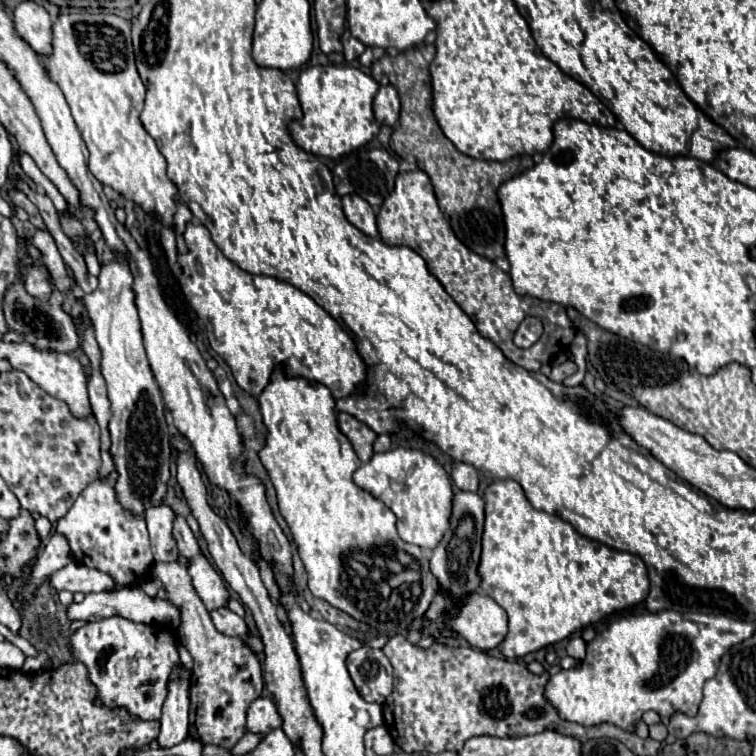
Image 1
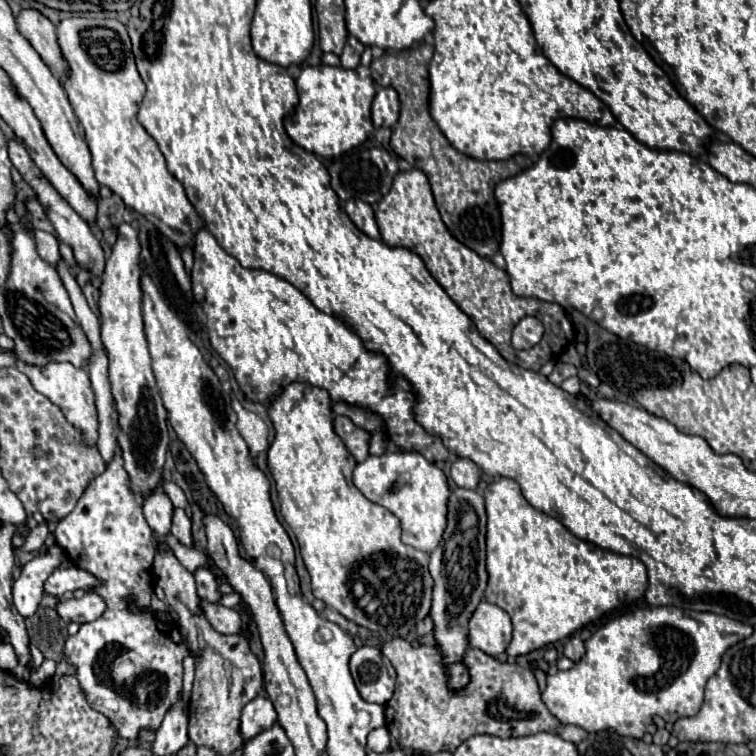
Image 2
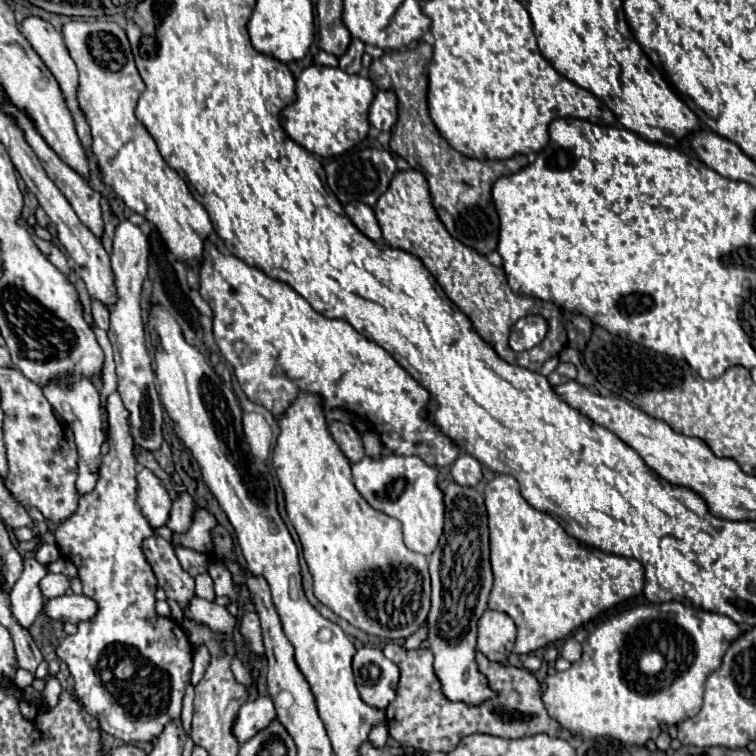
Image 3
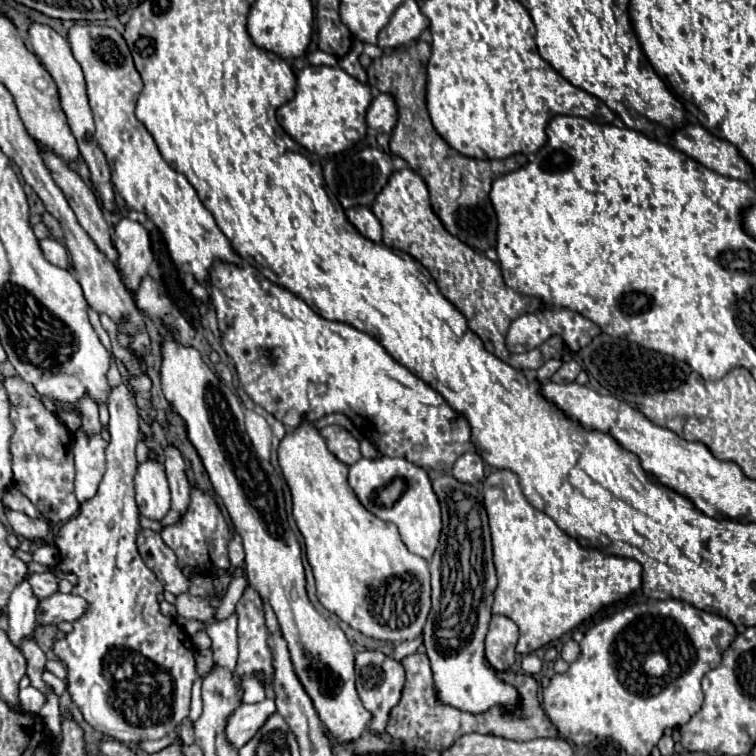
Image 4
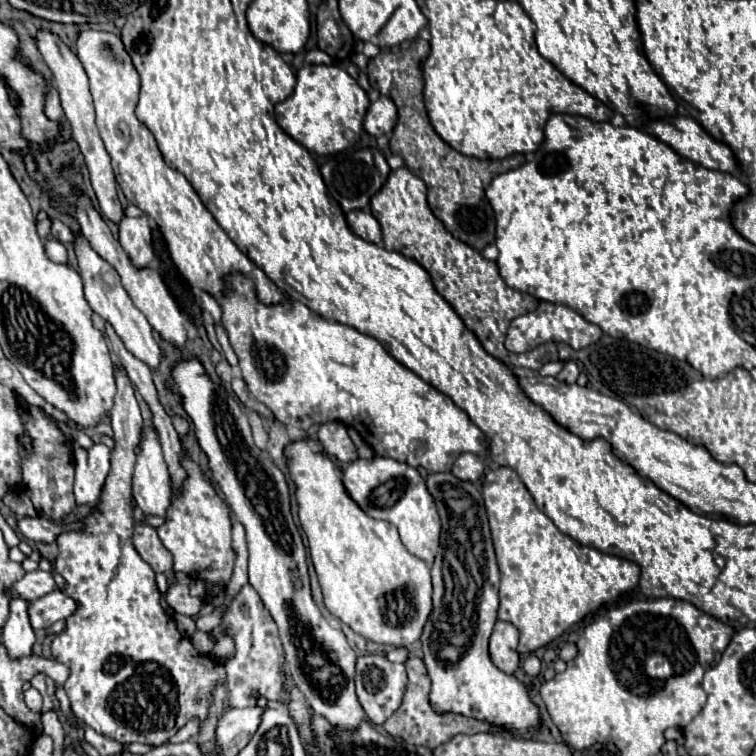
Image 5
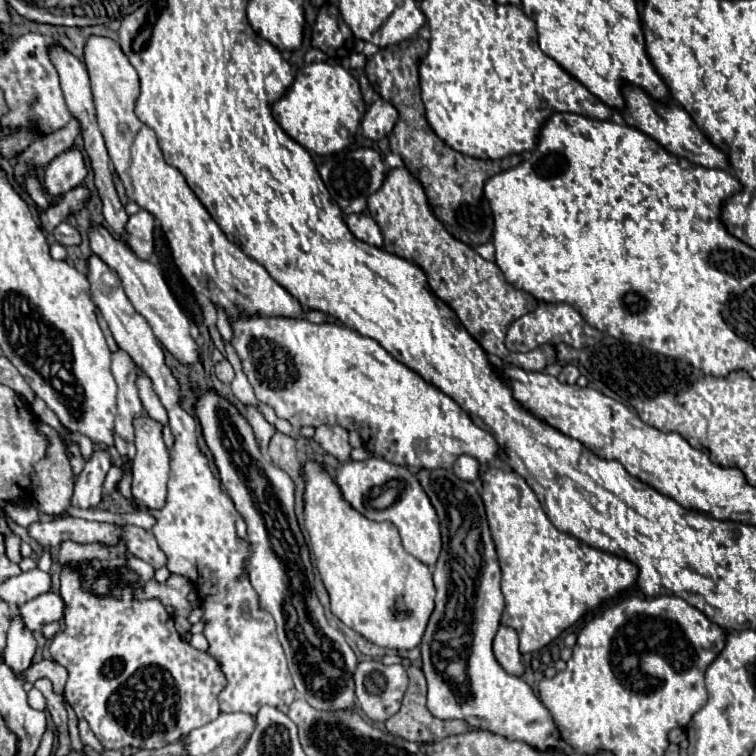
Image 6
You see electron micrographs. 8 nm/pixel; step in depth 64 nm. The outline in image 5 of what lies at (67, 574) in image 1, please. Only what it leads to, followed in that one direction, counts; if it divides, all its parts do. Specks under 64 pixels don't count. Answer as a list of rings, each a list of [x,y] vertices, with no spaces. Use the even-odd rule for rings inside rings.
[[[28,572],[22,580],[18,580],[12,586],[12,596],[24,596],[24,600],[38,600],[46,594],[50,594],[56,588],[56,582],[50,572]]]

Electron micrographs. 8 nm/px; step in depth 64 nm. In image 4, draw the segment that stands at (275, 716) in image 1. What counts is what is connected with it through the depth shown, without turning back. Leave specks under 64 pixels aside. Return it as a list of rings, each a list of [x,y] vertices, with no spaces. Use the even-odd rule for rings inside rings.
[[[266,698],[258,704],[240,704],[236,712],[230,716],[228,726],[226,726],[226,736],[230,744],[236,750],[242,748],[274,712],[276,712],[276,706],[272,698]]]

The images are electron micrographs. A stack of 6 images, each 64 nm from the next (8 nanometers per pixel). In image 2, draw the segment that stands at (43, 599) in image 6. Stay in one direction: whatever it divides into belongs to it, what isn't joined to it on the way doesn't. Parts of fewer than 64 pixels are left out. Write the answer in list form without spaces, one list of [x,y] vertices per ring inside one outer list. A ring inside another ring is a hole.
[[[88,592],[84,598],[72,598],[72,600],[60,600],[60,604],[56,606],[56,612],[62,616],[62,620],[66,622],[92,622],[96,618],[100,618],[106,610],[106,602],[102,600],[102,596],[98,596],[96,592]]]

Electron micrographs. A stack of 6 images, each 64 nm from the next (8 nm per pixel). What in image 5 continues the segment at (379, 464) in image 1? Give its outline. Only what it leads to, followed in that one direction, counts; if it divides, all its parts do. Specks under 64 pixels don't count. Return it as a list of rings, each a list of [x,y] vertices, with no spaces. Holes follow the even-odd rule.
[[[374,456],[370,460],[358,458],[344,468],[342,480],[348,494],[366,514],[394,524],[406,550],[432,566],[440,546],[440,516],[434,498],[426,488],[426,480],[416,468],[382,456]]]

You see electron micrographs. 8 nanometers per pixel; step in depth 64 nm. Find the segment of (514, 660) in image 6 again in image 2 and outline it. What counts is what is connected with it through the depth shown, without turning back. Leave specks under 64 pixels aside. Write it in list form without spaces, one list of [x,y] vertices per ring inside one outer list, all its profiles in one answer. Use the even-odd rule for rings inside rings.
[[[482,600],[468,622],[468,640],[472,648],[480,648],[490,656],[502,654],[508,640],[512,640],[510,616],[496,604]]]

